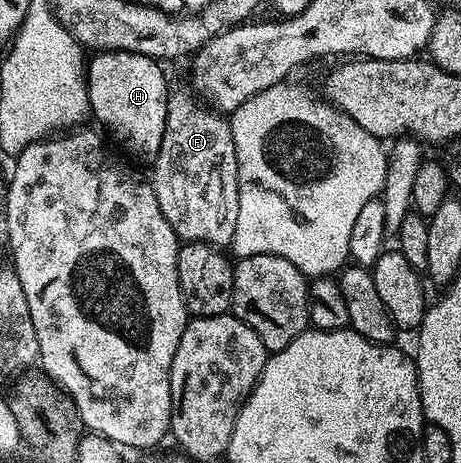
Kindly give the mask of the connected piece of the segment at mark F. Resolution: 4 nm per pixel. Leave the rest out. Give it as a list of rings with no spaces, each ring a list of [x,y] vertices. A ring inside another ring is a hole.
[[[187,87],[170,89],[167,100],[167,124],[163,132],[163,144],[159,156],[151,163],[151,181],[155,200],[167,216],[167,224],[185,242],[209,242],[213,246],[228,247],[235,236],[235,224],[239,221],[239,188],[237,187],[237,157],[235,140],[231,136],[229,118],[212,105],[200,102]]]

